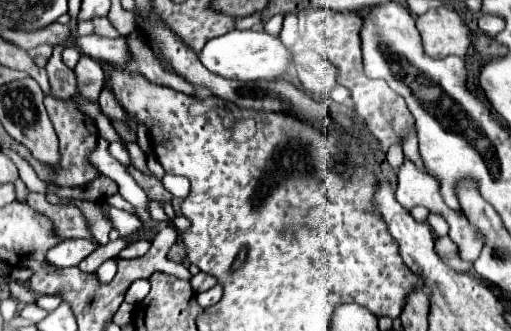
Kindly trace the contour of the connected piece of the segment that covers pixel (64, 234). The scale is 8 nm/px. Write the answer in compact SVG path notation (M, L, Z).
M30 192L26 202L36 212L42 212L44 216L48 216L54 222L56 234L62 240L66 240L66 238L88 238L90 242L96 242L96 238L88 230L88 222L84 218L84 214L78 210L78 206L74 206L74 204L66 204L66 206L58 204L56 206L56 204L50 204L44 194L36 194L36 192Z

